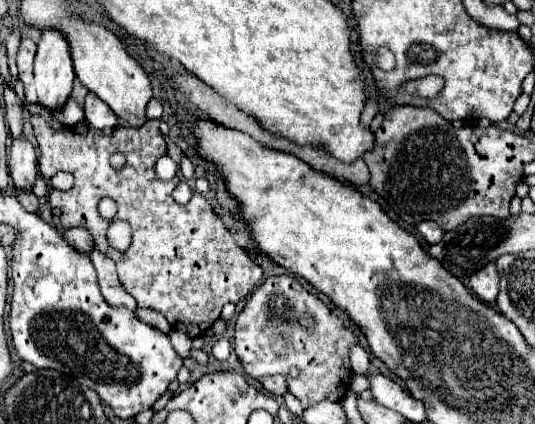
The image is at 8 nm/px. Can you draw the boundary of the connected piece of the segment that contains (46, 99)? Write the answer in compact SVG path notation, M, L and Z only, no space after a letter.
M45 30L37 44L35 86L43 108L55 110L67 102L73 90L73 60L67 38L59 30Z

